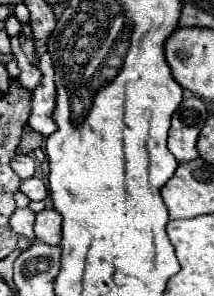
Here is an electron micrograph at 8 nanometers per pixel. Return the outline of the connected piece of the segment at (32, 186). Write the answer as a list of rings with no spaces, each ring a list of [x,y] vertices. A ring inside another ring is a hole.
[[[27,178],[27,180],[23,180],[21,182],[21,186],[19,186],[19,190],[29,198],[29,200],[45,200],[45,196],[47,196],[47,188],[45,188],[45,184],[39,180],[39,178]]]

